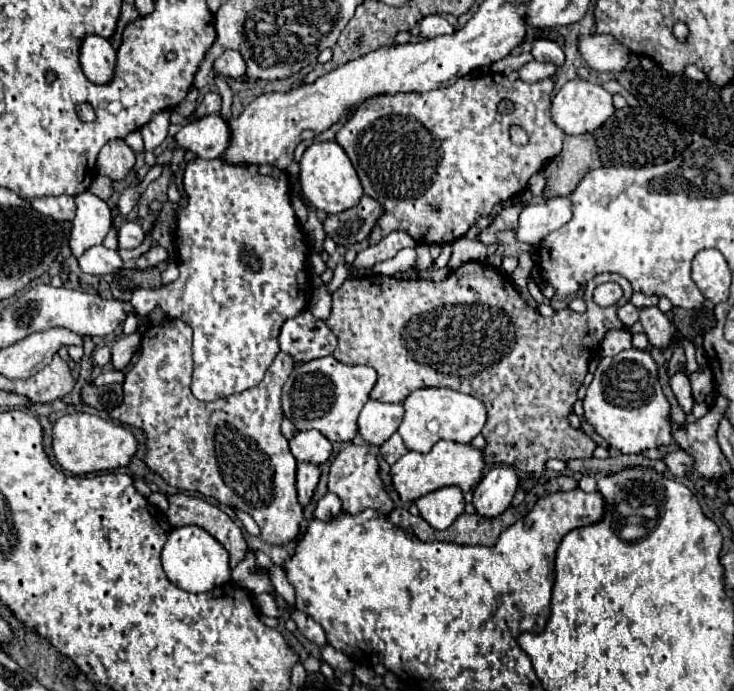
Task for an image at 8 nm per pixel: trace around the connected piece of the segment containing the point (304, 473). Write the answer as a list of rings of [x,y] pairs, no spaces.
[[[298,462],[298,470],[296,470],[296,490],[298,490],[298,500],[300,504],[308,504],[314,488],[318,484],[320,478],[320,470],[316,464],[312,462]]]

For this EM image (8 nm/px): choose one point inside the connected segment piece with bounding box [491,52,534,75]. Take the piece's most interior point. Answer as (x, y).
(511, 63)

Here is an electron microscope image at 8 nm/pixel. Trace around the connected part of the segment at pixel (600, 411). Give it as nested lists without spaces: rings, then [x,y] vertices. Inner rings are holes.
[[[630,348],[612,358],[602,358],[586,390],[584,416],[592,428],[622,454],[640,454],[642,450],[668,446],[672,442],[670,404],[662,394],[656,362],[650,352]]]

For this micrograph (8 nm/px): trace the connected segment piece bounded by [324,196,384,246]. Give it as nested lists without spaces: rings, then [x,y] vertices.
[[[364,196],[356,208],[328,216],[324,222],[324,232],[340,246],[352,246],[370,238],[376,222],[382,218],[384,208],[374,198]]]

